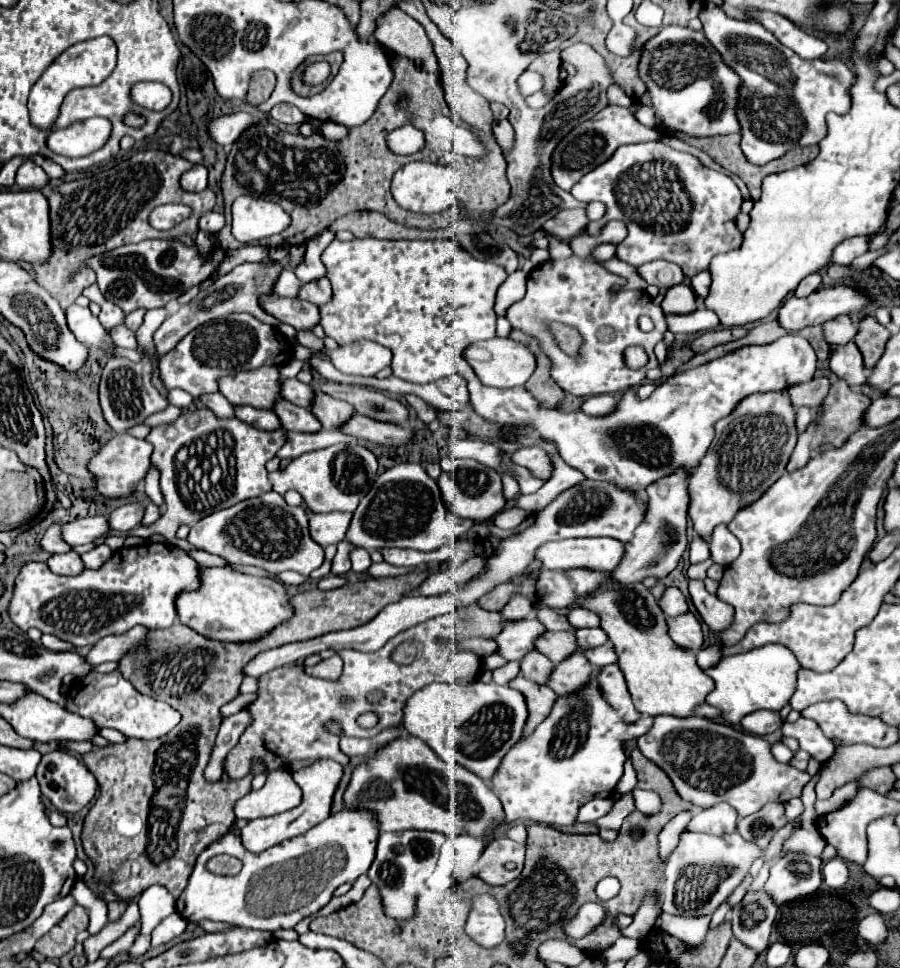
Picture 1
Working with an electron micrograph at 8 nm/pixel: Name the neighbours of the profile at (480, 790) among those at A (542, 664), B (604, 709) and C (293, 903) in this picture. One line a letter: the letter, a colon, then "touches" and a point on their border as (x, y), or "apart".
A: apart
B: touches (500, 802)
C: touches (367, 809)

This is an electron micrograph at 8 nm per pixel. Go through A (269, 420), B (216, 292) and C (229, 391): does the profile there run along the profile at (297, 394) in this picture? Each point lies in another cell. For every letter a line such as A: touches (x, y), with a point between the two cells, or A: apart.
A: apart
B: apart
C: touches (280, 389)

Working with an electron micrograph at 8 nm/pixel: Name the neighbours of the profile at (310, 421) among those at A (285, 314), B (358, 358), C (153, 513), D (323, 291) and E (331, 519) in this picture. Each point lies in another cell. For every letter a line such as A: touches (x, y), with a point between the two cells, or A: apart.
A: apart
B: apart
C: apart
D: apart
E: apart

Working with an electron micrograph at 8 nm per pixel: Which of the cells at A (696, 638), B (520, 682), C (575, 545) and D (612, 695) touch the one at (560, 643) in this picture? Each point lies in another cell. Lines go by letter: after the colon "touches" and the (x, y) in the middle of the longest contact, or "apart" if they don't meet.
A: apart
B: apart
C: apart
D: apart

